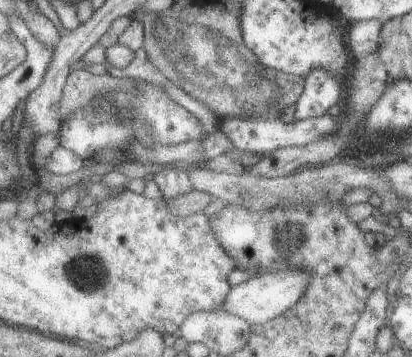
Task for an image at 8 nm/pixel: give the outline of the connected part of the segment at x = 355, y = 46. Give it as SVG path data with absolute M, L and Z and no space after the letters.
M381 18L352 23L348 32L347 48L354 60L375 54L375 50L379 50L381 40L383 40L384 26L385 22Z

